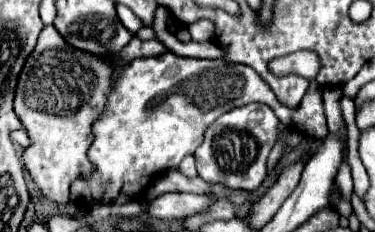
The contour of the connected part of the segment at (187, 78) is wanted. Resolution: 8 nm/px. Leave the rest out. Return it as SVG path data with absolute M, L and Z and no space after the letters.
M164 53L164 55L148 57L148 59L134 59L130 65L122 67L118 81L114 85L114 91L108 97L110 105L106 107L104 115L94 123L96 139L88 151L88 157L92 159L96 171L90 179L78 179L70 187L70 191L72 191L70 199L74 203L78 199L84 199L90 203L90 197L92 197L96 201L114 203L114 205L134 201L146 189L146 185L152 181L152 177L156 177L158 173L162 173L166 169L176 169L186 155L192 155L196 151L196 147L202 145L206 129L220 115L224 115L226 111L232 111L240 105L254 103L254 101L268 103L276 111L280 123L286 129L294 129L294 131L306 135L308 139L312 139L312 137L324 139L324 135L328 135L326 117L324 117L324 109L322 109L322 89L314 81L310 83L300 105L296 109L290 109L276 99L272 89L248 65L222 61L222 59L214 59L214 61L186 59L186 57L178 57L174 53Z

